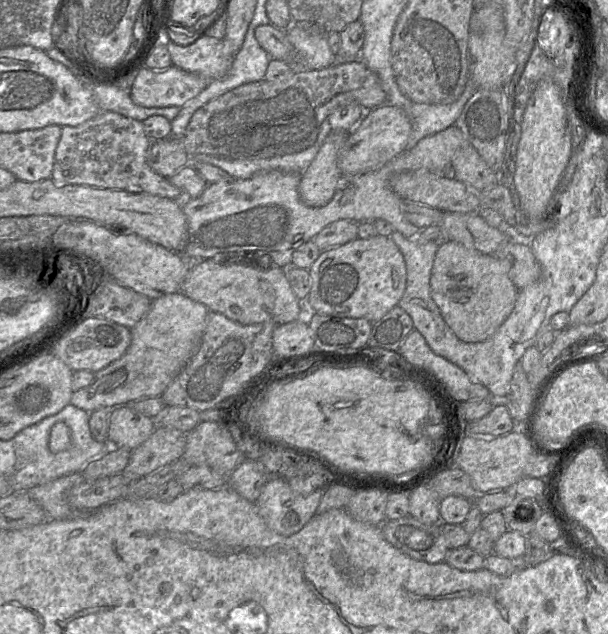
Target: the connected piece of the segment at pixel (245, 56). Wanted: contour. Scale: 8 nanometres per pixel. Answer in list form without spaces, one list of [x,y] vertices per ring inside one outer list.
[[[249,26],[228,74],[221,79],[210,80],[206,88],[181,107],[176,118],[171,121],[170,137],[181,137],[194,112],[209,101],[243,84],[264,80],[270,60],[271,57],[256,40],[255,30],[250,30]]]

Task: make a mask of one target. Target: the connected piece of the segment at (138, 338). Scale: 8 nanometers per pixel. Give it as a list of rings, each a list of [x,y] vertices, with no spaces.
[[[182,292],[152,300],[149,311],[130,329],[131,343],[123,356],[96,372],[90,386],[73,392],[70,404],[91,413],[101,408],[124,406],[142,398],[161,396],[199,350],[208,313],[205,305],[190,299]]]

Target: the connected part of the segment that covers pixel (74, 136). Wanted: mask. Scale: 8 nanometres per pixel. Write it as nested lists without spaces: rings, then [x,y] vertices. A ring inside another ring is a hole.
[[[100,111],[92,119],[71,127],[64,126],[57,145],[51,179],[58,187],[88,185],[96,188],[124,190],[131,193],[147,193],[181,201],[190,200],[166,177],[153,171],[147,164],[147,152],[152,140],[144,132],[140,121],[121,114]]]

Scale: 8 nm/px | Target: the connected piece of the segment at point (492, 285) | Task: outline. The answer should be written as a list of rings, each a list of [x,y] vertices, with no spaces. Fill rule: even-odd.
[[[448,240],[436,253],[430,278],[431,296],[456,336],[466,343],[491,337],[515,307],[519,289],[494,255]]]

